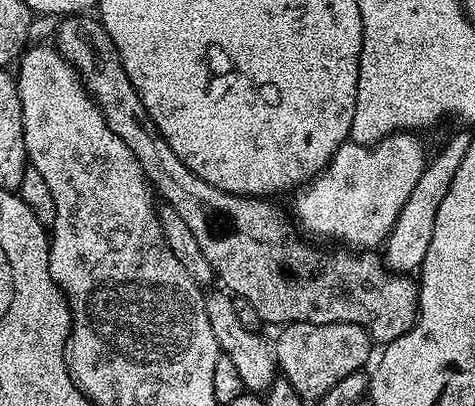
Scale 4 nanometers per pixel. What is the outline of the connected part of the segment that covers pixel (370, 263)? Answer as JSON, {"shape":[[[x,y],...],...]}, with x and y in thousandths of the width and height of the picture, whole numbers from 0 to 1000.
{"shape":[[[139,39],[120,57],[120,123],[131,131],[135,148],[181,209],[185,229],[198,239],[200,256],[211,266],[227,315],[278,365],[278,384],[295,404],[307,446],[316,451],[326,480],[347,505],[358,507],[396,552],[411,589],[421,601],[421,621],[429,621],[429,640],[446,650],[453,687],[493,734],[512,734],[539,759],[554,796],[592,808],[617,793],[648,798],[707,798],[731,793],[762,803],[779,825],[781,845],[811,847],[851,828],[872,803],[880,783],[880,700],[869,682],[853,675],[832,675],[813,663],[806,638],[794,635],[787,621],[747,621],[737,611],[712,611],[705,626],[676,626],[653,606],[611,586],[611,557],[602,537],[573,507],[558,485],[512,483],[482,478],[438,443],[421,443],[362,365],[354,365],[354,345],[337,335],[328,305],[320,305],[320,286],[312,286],[312,266],[295,246],[286,217],[278,217],[278,197],[269,197],[269,177],[261,177],[261,158],[253,148],[253,128],[236,108],[236,89],[217,69],[213,52],[189,39]]]}

